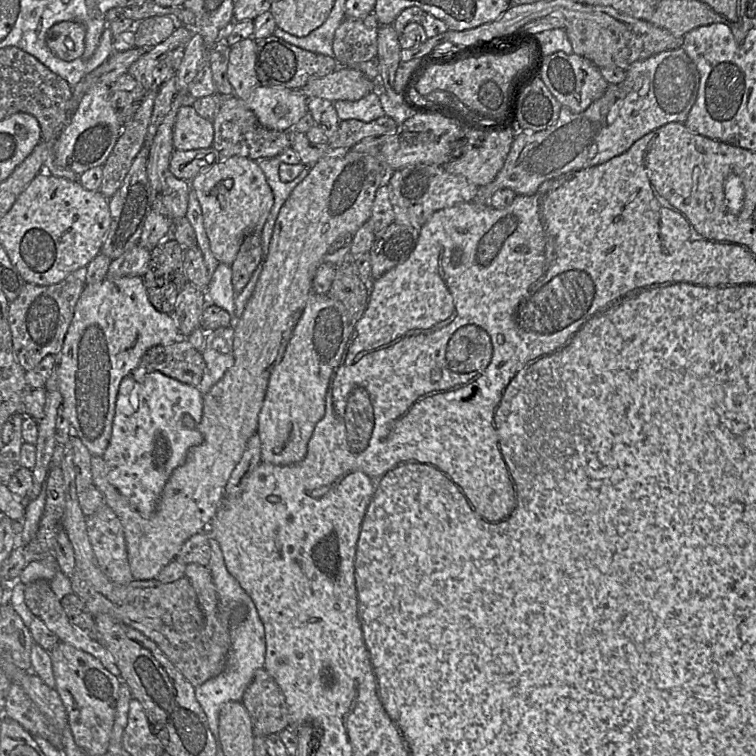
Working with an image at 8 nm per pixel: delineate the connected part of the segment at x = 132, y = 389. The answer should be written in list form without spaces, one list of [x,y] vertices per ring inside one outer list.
[[[159,371],[136,372],[120,384],[112,434],[102,456],[107,469],[107,479],[125,496],[144,518],[150,518],[158,505],[163,488],[172,472],[186,459],[188,451],[203,442],[198,426],[203,415],[203,395],[196,386],[182,383]]]

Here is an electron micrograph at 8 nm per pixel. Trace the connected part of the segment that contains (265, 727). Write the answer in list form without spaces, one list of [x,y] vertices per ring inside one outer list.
[[[263,669],[255,673],[241,703],[250,715],[255,738],[279,734],[293,728],[283,692]]]

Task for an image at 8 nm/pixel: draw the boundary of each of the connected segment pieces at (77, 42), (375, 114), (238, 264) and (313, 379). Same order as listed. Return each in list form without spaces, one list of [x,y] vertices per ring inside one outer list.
[[[63,21],[54,24],[46,34],[46,45],[58,58],[73,61],[81,58],[85,50],[86,29],[83,24]]]
[[[371,92],[357,101],[336,101],[334,104],[341,121],[356,119],[372,122],[385,115],[380,97],[375,92]]]
[[[259,232],[248,234],[243,240],[235,260],[230,265],[232,285],[236,295],[245,288],[261,259],[262,244]]]
[[[328,296],[311,298],[281,359],[275,364],[258,416],[257,435],[263,462],[292,465],[301,462],[316,424],[324,417],[333,376],[351,341],[354,322],[345,306]]]

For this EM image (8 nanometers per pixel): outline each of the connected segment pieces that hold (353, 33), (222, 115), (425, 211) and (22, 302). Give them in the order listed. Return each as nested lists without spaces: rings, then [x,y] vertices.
[[[374,13],[361,18],[345,17],[333,41],[334,58],[339,66],[356,66],[375,59],[379,26]]]
[[[216,94],[218,112],[214,118],[214,140],[212,146],[218,151],[221,158],[242,156],[251,160],[272,158],[291,147],[289,131],[277,131],[264,127],[245,101],[233,95]]]
[[[415,164],[395,170],[389,182],[394,222],[417,230],[438,210],[476,200],[479,187],[461,175],[447,172],[443,166]]]
[[[86,267],[69,274],[61,282],[39,286],[28,284],[9,304],[9,325],[14,353],[26,372],[36,367],[48,354],[59,355],[67,330],[74,316],[75,306],[86,286]]]

